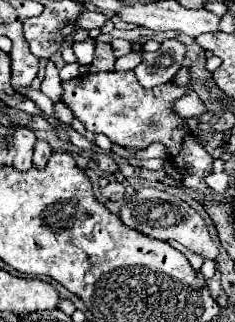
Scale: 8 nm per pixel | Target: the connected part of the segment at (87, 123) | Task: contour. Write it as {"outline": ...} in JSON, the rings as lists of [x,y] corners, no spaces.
{"outline":[[[131,70],[83,74],[61,84],[63,84],[61,102],[75,114],[77,120],[83,122],[87,132],[105,134],[113,144],[119,144],[125,148],[139,148],[139,150],[147,148],[153,142],[163,142],[169,150],[169,160],[177,168],[189,172],[183,184],[201,194],[211,192],[209,186],[203,182],[203,178],[209,174],[213,158],[195,140],[191,130],[183,126],[183,120],[171,112],[173,102],[187,92],[185,88],[175,84],[143,88]]]}

